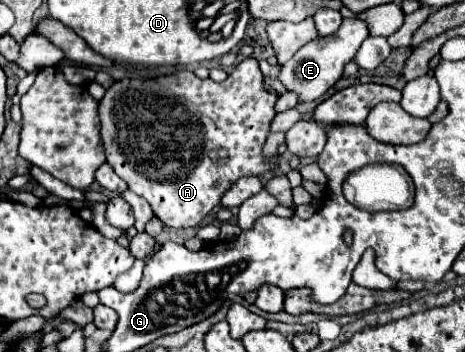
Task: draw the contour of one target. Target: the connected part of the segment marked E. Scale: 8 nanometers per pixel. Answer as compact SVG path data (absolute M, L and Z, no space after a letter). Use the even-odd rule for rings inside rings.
M347 18L343 20L341 28L337 34L327 36L327 38L317 38L309 44L305 44L301 50L297 50L297 54L281 66L279 72L279 80L283 82L283 86L289 92L295 92L299 96L299 104L301 102L313 102L319 100L331 86L335 86L335 82L341 78L343 68L349 60L355 58L355 52L359 50L361 42L369 36L367 32L367 24L363 24L361 18Z

